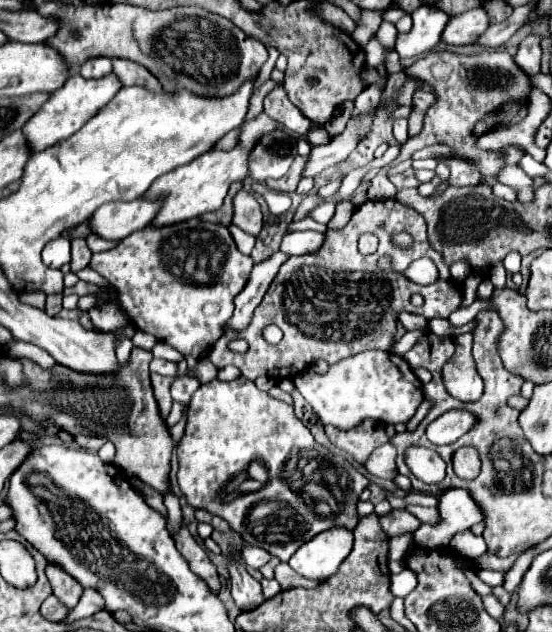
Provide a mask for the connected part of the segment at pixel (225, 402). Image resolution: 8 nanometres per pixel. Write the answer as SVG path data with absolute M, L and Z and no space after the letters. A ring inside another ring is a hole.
M243 376L233 382L211 380L207 384L201 384L201 388L193 394L189 402L187 426L177 448L177 458L179 458L179 472L177 472L179 488L185 494L187 502L193 508L205 508L211 514L225 518L231 530L235 530L247 544L265 548L271 556L277 556L281 562L287 562L301 544L309 542L319 532L337 526L353 530L359 522L357 514L359 496L371 484L343 456L331 454L327 448L321 448L313 440L309 428L295 416L293 406L271 398L267 392L261 392L251 380ZM253 460L263 462L263 466L267 468L269 472L267 484L257 492L239 494L237 498L227 500L227 484L239 472L247 470L247 466Z

